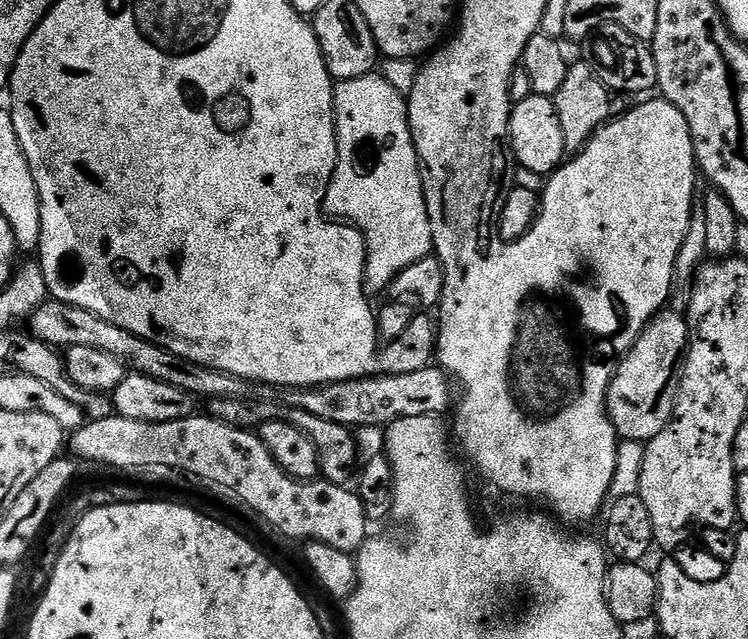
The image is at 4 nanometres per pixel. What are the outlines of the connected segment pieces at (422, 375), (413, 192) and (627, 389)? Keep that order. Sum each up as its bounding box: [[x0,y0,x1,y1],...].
[[282,366,453,430],[324,74,432,293],[608,310,688,442]]

